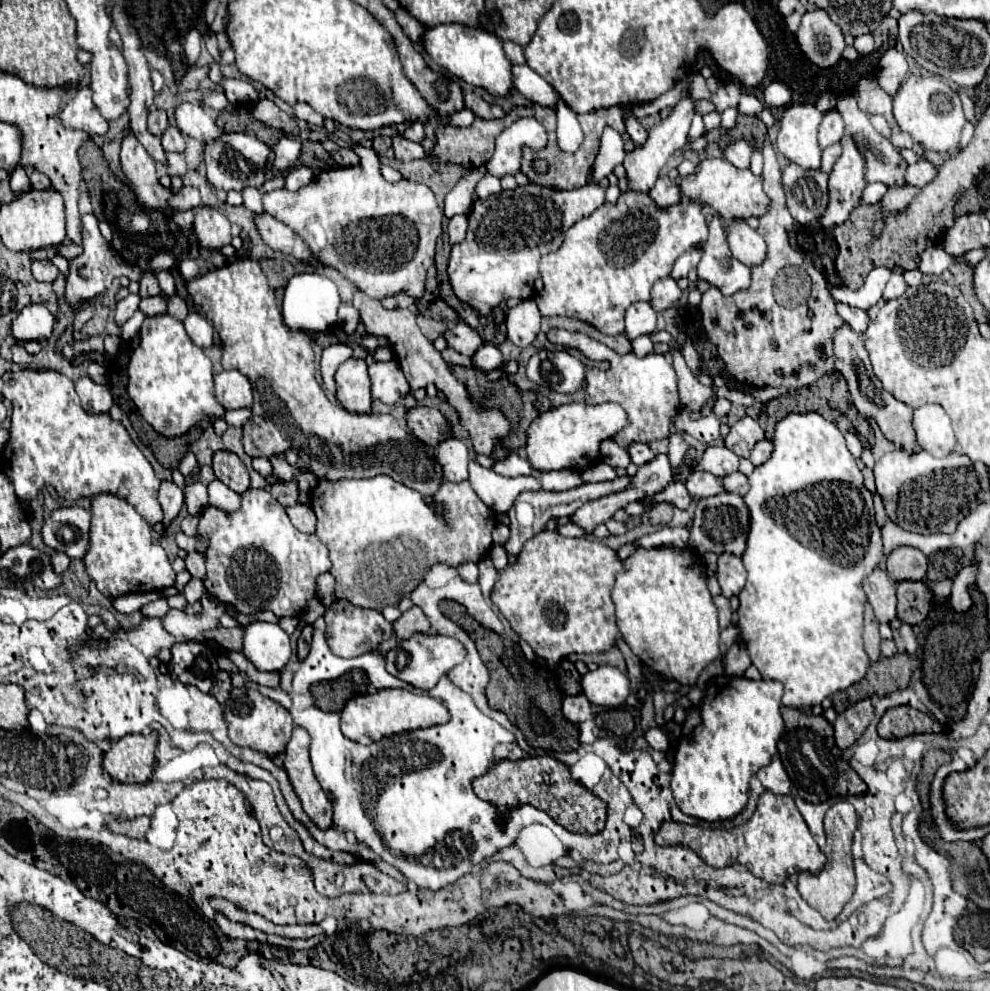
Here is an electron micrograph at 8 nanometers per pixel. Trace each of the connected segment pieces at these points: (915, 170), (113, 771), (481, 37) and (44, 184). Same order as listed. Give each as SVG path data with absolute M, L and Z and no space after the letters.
M918 160L916 164L910 164L906 168L906 184L910 186L926 186L936 176L936 166L932 166L928 160Z
M154 730L150 734L128 734L104 754L104 770L124 784L148 782L154 772L156 746L158 732Z
M438 24L432 28L424 28L422 34L422 46L426 54L442 68L446 68L450 74L462 78L464 82L472 86L486 88L490 94L496 96L508 96L512 88L512 72L510 62L504 58L502 42L478 28L468 28L464 24Z
M30 172L30 182L32 182L32 188L36 188L36 190L48 190L48 188L52 188L52 184L50 184L50 178L46 176L46 174L42 174L42 172Z

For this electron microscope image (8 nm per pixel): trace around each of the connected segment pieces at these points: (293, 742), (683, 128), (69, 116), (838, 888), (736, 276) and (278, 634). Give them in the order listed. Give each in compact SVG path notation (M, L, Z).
M294 726L292 738L286 746L286 760L284 768L288 772L288 778L302 800L304 812L312 818L312 822L318 828L330 828L332 826L332 802L324 794L320 782L316 780L308 756L310 748L310 734L302 726Z
M690 94L682 96L682 100L674 106L672 114L650 130L650 136L648 136L646 144L642 148L636 148L636 150L626 154L622 164L624 164L626 172L628 172L628 182L630 182L628 188L630 190L644 190L644 192L648 192L654 186L654 182L656 182L656 178L660 174L660 168L666 164L666 160L672 156L672 152L676 152L676 150L686 146L686 136L688 136L688 128L690 128L694 110L696 110L696 100Z
M82 86L78 94L58 112L58 120L62 126L82 130L90 136L104 136L108 132L108 122L96 110L92 102L92 90L88 86Z
M838 800L836 804L832 804L824 818L824 830L826 830L824 854L828 856L828 862L824 864L820 874L808 874L808 872L798 874L796 886L798 886L800 896L812 908L816 908L826 920L834 920L840 914L840 910L844 908L844 904L854 894L856 878L854 878L854 860L850 854L850 846L852 846L852 836L854 836L856 826L858 826L858 814L848 800Z
M718 216L708 224L708 240L704 244L704 256L698 264L698 278L716 286L722 294L734 294L748 288L750 268L732 256L726 244L726 234Z
M250 622L244 630L244 656L262 672L282 670L290 658L290 638L280 624Z

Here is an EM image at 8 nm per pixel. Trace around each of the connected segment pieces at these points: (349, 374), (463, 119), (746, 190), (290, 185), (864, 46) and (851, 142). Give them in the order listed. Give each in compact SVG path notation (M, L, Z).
M348 358L340 364L334 374L336 380L336 398L338 402L356 414L368 414L372 408L370 380L366 372L366 362L360 358Z
M464 108L462 112L458 112L458 114L454 114L450 120L448 120L448 124L450 126L470 126L472 122L474 122L474 112L472 110L468 110L468 108Z
M704 158L696 166L696 172L680 180L680 188L684 196L696 202L706 202L726 220L732 220L732 218L746 220L750 216L760 218L770 208L770 198L762 190L762 178L754 176L750 170L740 170L732 166L724 158Z
M296 166L296 168L288 170L288 174L286 174L286 178L284 178L284 188L286 188L286 190L298 190L298 188L306 186L308 182L312 182L312 178L314 178L314 174L312 174L310 168L306 168L306 166Z
M856 38L854 48L858 50L860 56L868 56L870 52L874 52L874 40L872 38Z
M846 136L840 140L842 144L842 154L836 160L832 172L830 172L830 182L828 182L828 192L830 192L830 202L826 214L818 220L822 226L836 226L848 218L848 214L860 204L862 192L866 188L866 162L860 146L852 136Z

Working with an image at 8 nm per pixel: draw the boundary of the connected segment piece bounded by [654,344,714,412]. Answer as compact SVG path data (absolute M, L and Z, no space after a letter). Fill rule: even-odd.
M658 344L658 348L654 352L658 354L666 354L666 352L672 352L672 358L674 358L674 370L678 374L678 394L680 394L680 404L686 412L698 412L706 402L708 398L714 396L714 390L708 388L708 386L698 386L698 380L696 376L690 372L690 368L686 366L686 360L674 352L674 348L666 346L666 344Z

